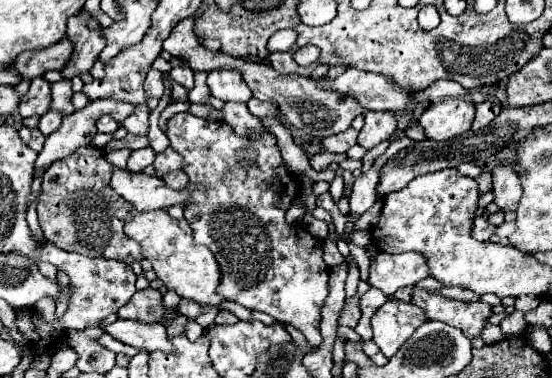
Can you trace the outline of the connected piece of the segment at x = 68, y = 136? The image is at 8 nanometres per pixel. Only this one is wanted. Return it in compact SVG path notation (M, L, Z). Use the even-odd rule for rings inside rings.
M103 98L103 100L93 100L93 102L89 102L83 110L77 110L77 112L65 116L61 128L55 130L55 132L45 140L45 146L43 146L43 150L39 152L35 170L47 170L55 160L61 160L61 158L65 158L65 156L69 156L69 154L71 154L73 150L77 150L79 146L87 146L87 144L93 140L93 136L97 134L95 122L97 122L99 116L109 114L109 116L113 116L117 122L123 122L123 120L125 120L129 114L133 114L133 112L135 112L135 104L121 102L121 100L115 100L115 98Z

